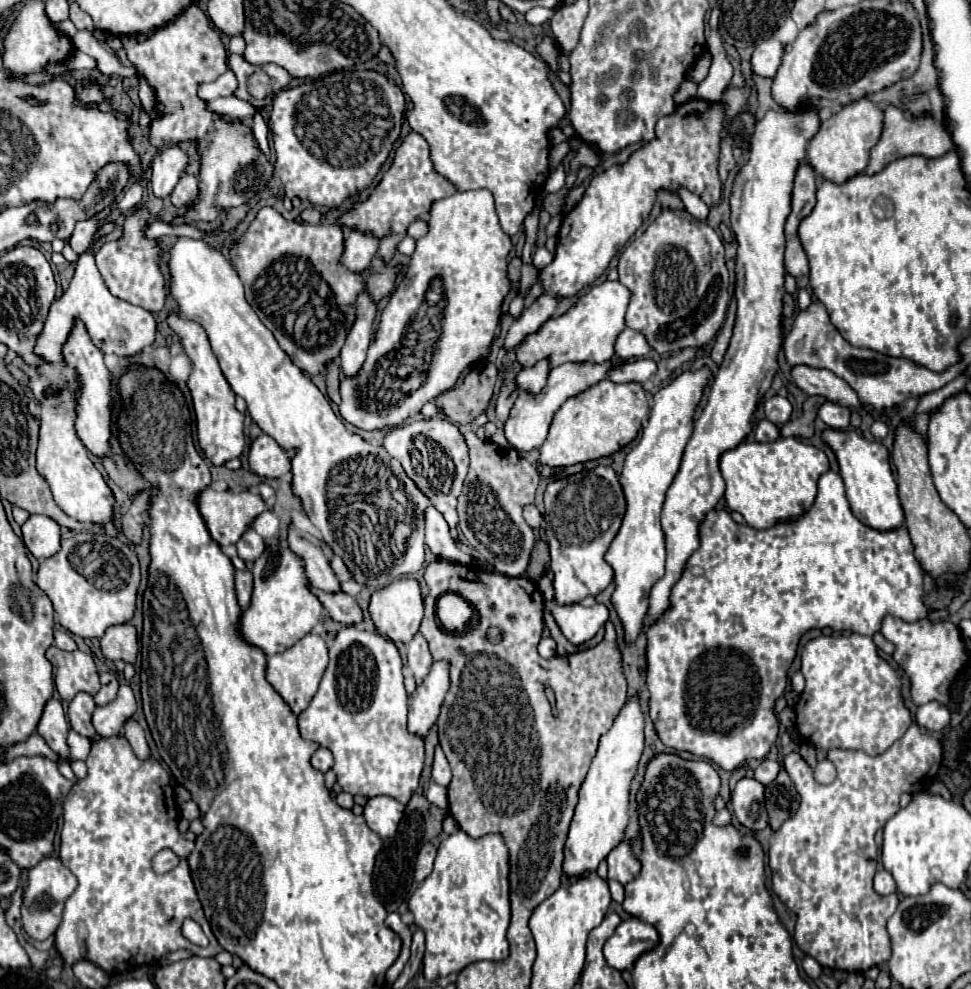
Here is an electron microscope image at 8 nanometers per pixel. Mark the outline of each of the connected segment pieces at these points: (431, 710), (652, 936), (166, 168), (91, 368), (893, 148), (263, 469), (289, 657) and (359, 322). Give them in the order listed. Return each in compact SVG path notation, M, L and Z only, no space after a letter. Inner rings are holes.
M446 660L432 662L428 676L408 696L408 730L426 736L434 726L444 696L450 688L450 664Z
M624 920L604 946L606 962L616 970L632 970L634 962L648 950L656 948L660 936L656 928L644 920Z
M180 146L164 148L156 160L154 160L154 172L152 172L152 190L156 198L166 198L172 194L174 186L178 184L182 172L186 172L186 166L190 164L188 154Z
M74 320L74 326L68 334L66 344L62 346L62 356L66 360L66 364L70 364L70 368L74 368L76 376L78 376L78 404L76 404L76 432L80 436L80 440L84 442L84 446L96 454L96 456L108 456L110 454L110 390L112 390L112 382L110 382L110 372L104 366L102 360L102 352L94 346L94 342L90 340L86 326L82 324L82 320Z
M888 104L884 108L884 128L882 128L882 136L878 140L878 144L870 150L870 162L864 170L864 174L872 176L876 172L880 172L886 164L890 164L896 158L904 158L904 156L926 156L926 158L938 158L946 152L954 150L954 142L950 138L950 134L946 132L946 128L942 124L938 124L934 118L926 116L920 120L906 120L906 116L902 114L900 108Z
M260 434L250 446L250 470L262 478L280 478L288 474L290 460L292 452L284 452L284 448L268 434Z
M310 632L302 640L298 640L292 648L288 648L280 654L268 656L266 678L274 686L274 690L288 702L292 712L300 714L310 704L312 696L316 694L318 682L320 682L326 666L328 666L328 646L318 634Z
M362 294L358 298L356 322L354 322L354 326L348 334L348 340L342 348L342 354L340 354L340 368L346 378L354 378L366 360L374 316L376 316L376 304L370 300L368 294Z

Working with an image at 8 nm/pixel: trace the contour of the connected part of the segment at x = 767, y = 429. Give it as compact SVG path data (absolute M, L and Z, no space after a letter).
M762 420L762 422L756 426L754 434L756 434L756 440L758 440L758 442L770 442L770 440L776 440L776 438L780 436L780 430L778 430L778 426L776 426L774 422Z

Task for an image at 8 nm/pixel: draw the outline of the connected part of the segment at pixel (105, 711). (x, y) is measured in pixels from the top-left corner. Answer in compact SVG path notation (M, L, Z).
M120 686L116 700L112 700L106 706L96 708L94 716L92 716L92 724L98 732L98 736L102 738L110 738L120 734L120 730L124 728L124 722L128 718L132 718L136 712L136 700L134 700L134 692L130 690L130 686Z

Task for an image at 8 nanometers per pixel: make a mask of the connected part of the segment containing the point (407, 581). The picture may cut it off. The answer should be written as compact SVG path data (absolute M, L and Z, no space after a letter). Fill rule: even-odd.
M404 576L386 584L380 590L374 590L370 600L370 616L382 636L390 638L392 642L408 642L418 632L424 616L424 600L418 580L414 580L412 576Z

